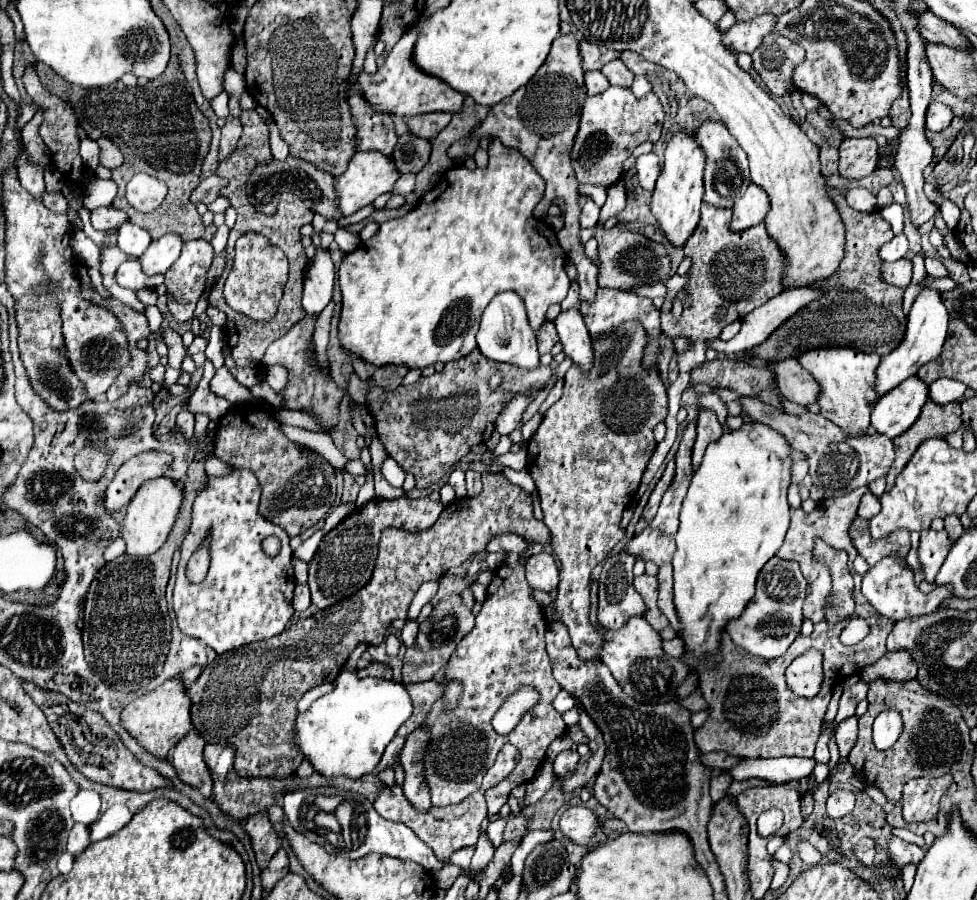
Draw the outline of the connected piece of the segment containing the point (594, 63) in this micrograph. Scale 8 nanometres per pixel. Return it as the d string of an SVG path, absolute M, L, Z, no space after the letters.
M580 41L580 55L582 55L582 67L586 71L594 71L600 69L604 63L612 61L612 59L620 59L618 51L612 49L604 49L600 45L592 45L588 41Z

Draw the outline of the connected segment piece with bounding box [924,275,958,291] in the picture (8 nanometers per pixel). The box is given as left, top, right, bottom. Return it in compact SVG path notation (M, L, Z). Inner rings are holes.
M928 275L928 277L924 279L924 285L928 285L928 283L930 283L930 285L936 285L940 291L942 291L942 289L944 289L944 291L952 291L952 289L956 289L956 287L958 287L958 283L956 283L956 281L952 281L950 277L934 279L934 277L930 277L930 275Z

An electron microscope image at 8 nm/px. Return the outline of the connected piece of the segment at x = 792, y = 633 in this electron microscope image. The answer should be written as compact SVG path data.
M772 557L758 573L756 595L744 607L744 613L740 617L728 621L726 633L732 637L736 645L740 645L744 651L756 657L764 659L780 657L786 653L790 643L800 633L804 597L806 597L806 579L800 571L800 565L796 561Z

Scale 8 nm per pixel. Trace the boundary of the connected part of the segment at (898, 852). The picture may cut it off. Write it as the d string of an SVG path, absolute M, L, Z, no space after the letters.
M892 837L888 841L888 853L890 853L894 865L880 865L880 869L888 877L896 877L906 863L918 863L924 857L924 851L918 845L906 843L906 841L898 839L898 837Z

